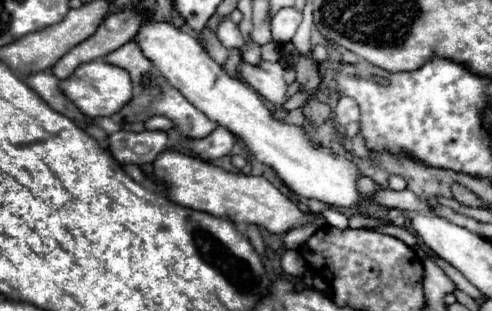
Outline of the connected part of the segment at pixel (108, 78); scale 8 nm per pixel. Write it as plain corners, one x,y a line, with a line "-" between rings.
94,60
76,68
76,72
68,80
62,80
60,90
64,92
64,96
68,96
70,102
74,102
74,106
82,114
86,114
88,118
98,118
98,116
112,116
124,104
128,104
128,100
132,98
132,80
126,70
106,64
102,60

